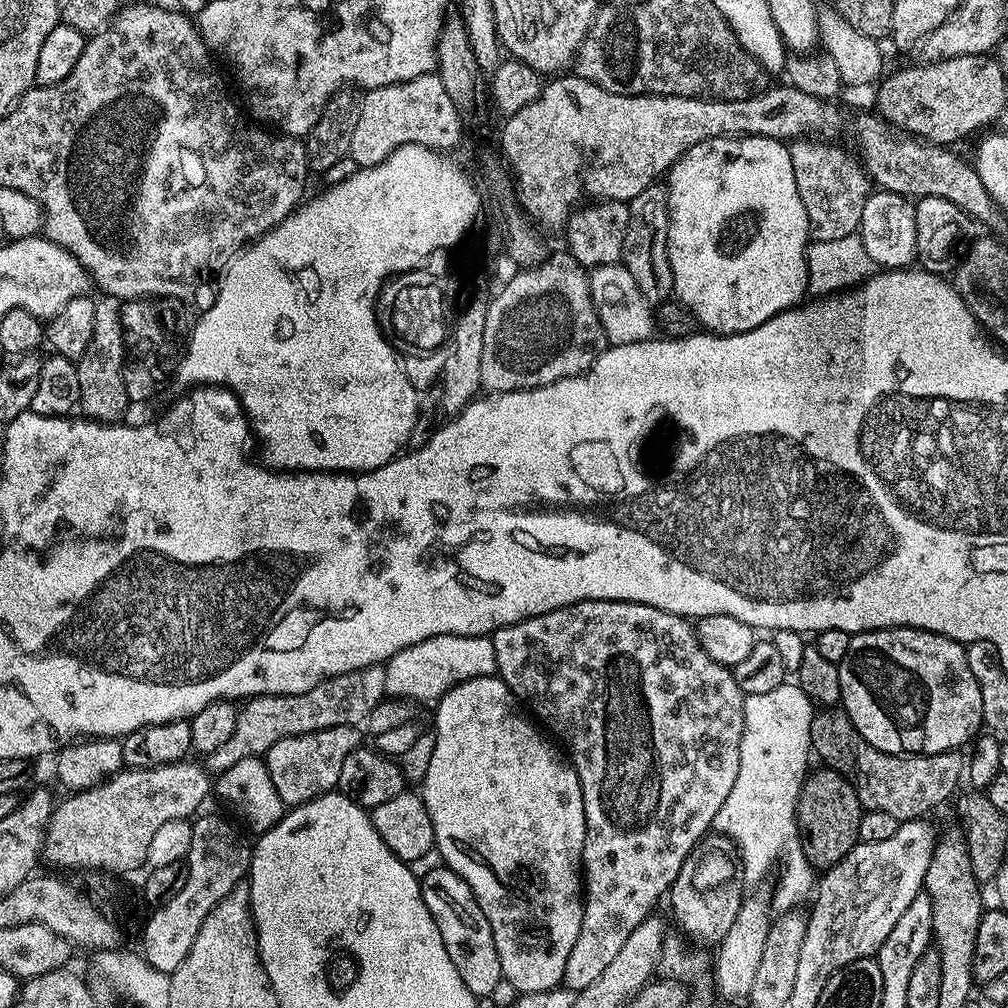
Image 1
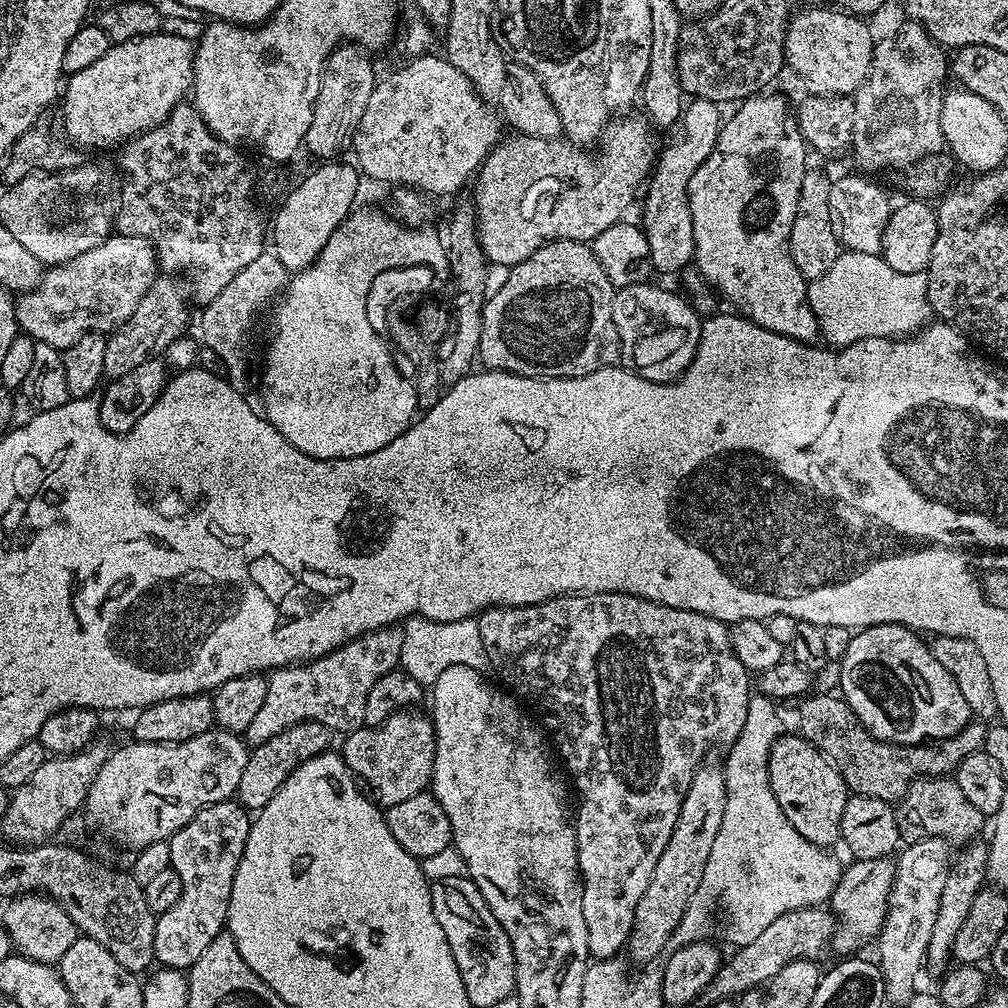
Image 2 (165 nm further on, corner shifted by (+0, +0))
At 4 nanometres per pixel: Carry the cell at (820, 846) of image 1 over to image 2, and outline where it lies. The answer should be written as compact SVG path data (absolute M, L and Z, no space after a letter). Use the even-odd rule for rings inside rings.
M781 734L768 752L768 777L770 790L774 790L774 798L778 798L778 806L782 806L782 814L786 814L790 826L806 842L831 849L832 843L840 840L842 810L846 810L850 795L842 774L803 736Z

